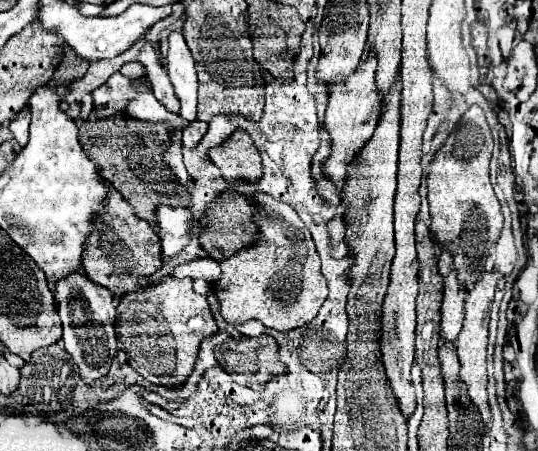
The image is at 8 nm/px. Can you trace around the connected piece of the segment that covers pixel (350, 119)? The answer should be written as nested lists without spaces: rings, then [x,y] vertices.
[[[368,51],[366,59],[356,67],[356,71],[352,75],[348,75],[346,79],[338,81],[330,93],[324,127],[332,137],[332,153],[330,153],[328,161],[324,163],[324,173],[338,189],[342,189],[342,185],[344,185],[348,163],[358,155],[358,151],[362,149],[366,139],[370,139],[370,133],[376,129],[376,123],[380,117],[382,99],[380,99],[378,87],[376,87],[376,65],[378,65],[376,55],[372,51]]]

